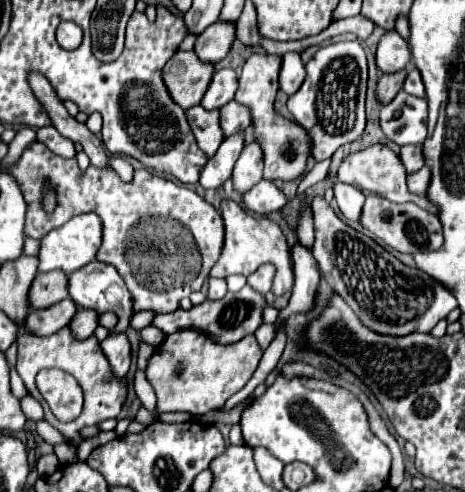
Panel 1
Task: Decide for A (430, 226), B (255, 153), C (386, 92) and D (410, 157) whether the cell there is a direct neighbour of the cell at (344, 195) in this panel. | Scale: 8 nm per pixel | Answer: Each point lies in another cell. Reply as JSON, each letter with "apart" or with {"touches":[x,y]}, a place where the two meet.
{"A":{"touches":[362,210]},"B":"apart","C":"apart","D":"apart"}

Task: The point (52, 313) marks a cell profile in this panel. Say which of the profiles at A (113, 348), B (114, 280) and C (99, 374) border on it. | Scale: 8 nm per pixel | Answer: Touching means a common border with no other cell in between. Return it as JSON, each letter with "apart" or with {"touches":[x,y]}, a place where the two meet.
{"A":"apart","B":{"touches":[73,302]},"C":{"touches":[48,335]}}

